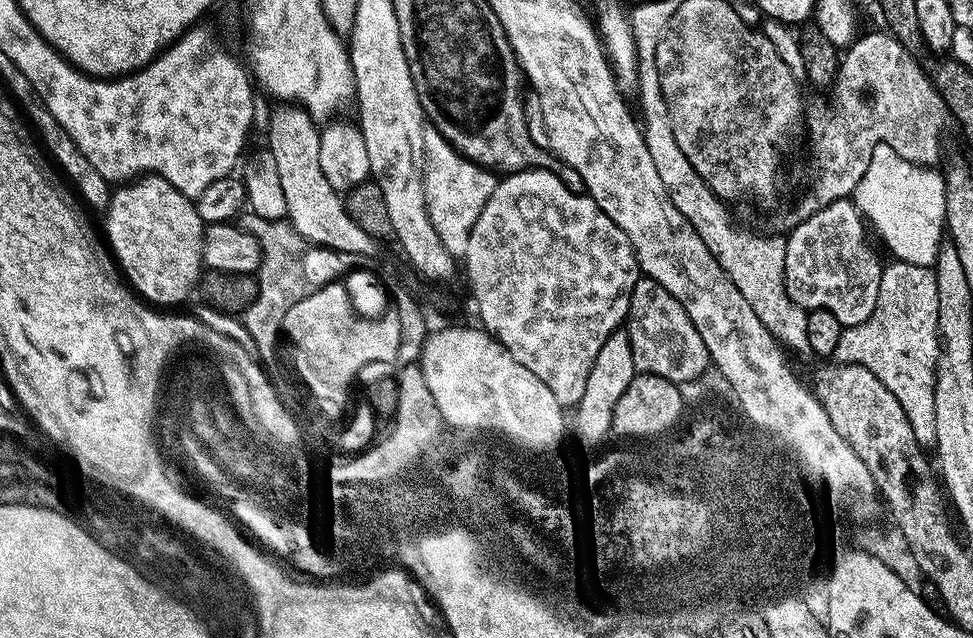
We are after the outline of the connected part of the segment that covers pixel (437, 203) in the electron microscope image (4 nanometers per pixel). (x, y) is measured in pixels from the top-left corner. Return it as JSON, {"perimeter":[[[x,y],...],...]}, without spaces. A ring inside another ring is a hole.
{"perimeter":[[[426,127],[426,154],[428,155],[428,212],[434,226],[442,234],[457,232],[467,238],[478,226],[478,218],[486,210],[494,187],[493,173],[482,170],[467,156],[461,156],[437,128]]]}

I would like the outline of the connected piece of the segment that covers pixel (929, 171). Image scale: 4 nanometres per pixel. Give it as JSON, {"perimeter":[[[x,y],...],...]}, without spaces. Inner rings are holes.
{"perimeter":[[[879,144],[875,148],[868,173],[852,197],[853,203],[863,213],[875,233],[877,230],[897,261],[931,269],[935,267],[940,249],[944,245],[950,191],[945,175],[936,171],[938,170],[926,166],[907,164],[892,147]]]}

